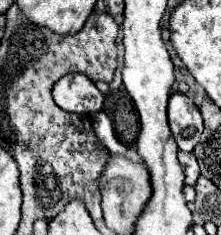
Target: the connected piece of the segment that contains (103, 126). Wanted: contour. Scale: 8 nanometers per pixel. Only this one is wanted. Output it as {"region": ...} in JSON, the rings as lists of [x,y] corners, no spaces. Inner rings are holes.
{"region":[[[98,111],[96,115],[92,115],[92,127],[94,127],[94,133],[96,137],[102,141],[102,145],[110,151],[110,153],[120,153],[120,155],[128,155],[132,161],[140,163],[142,159],[136,155],[136,151],[132,149],[126,149],[114,135],[114,127],[112,127],[112,121],[110,117],[104,113],[104,111]]]}

